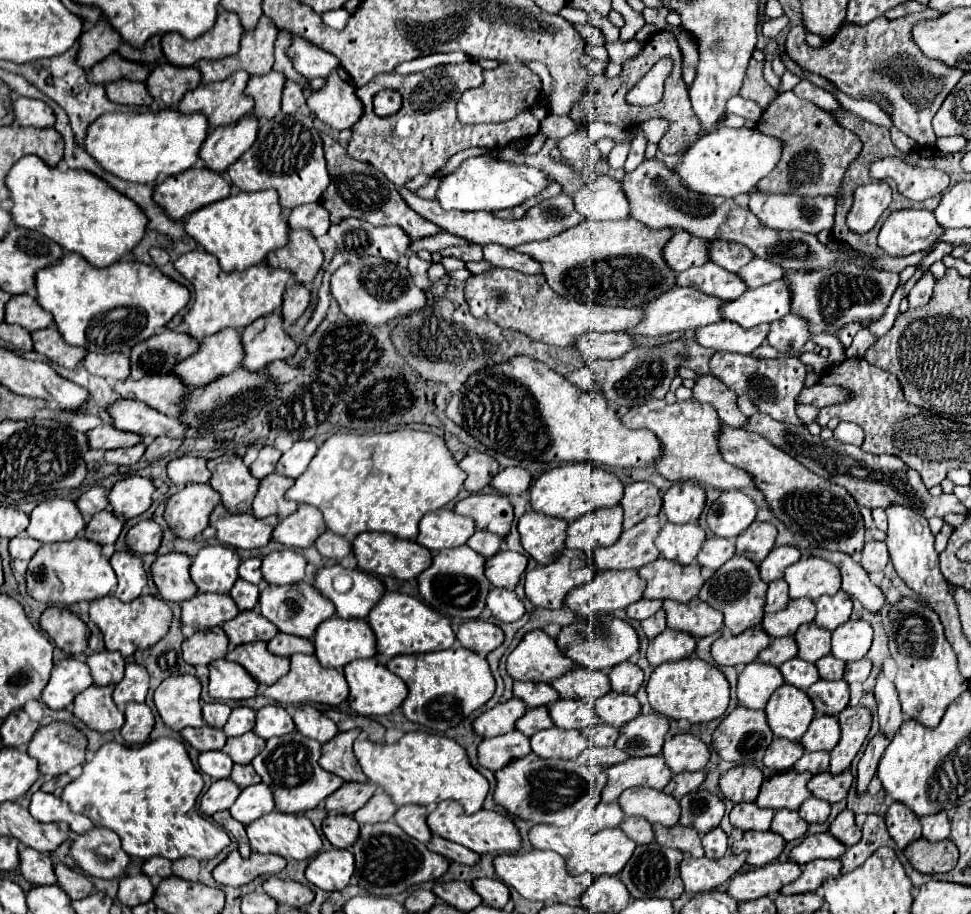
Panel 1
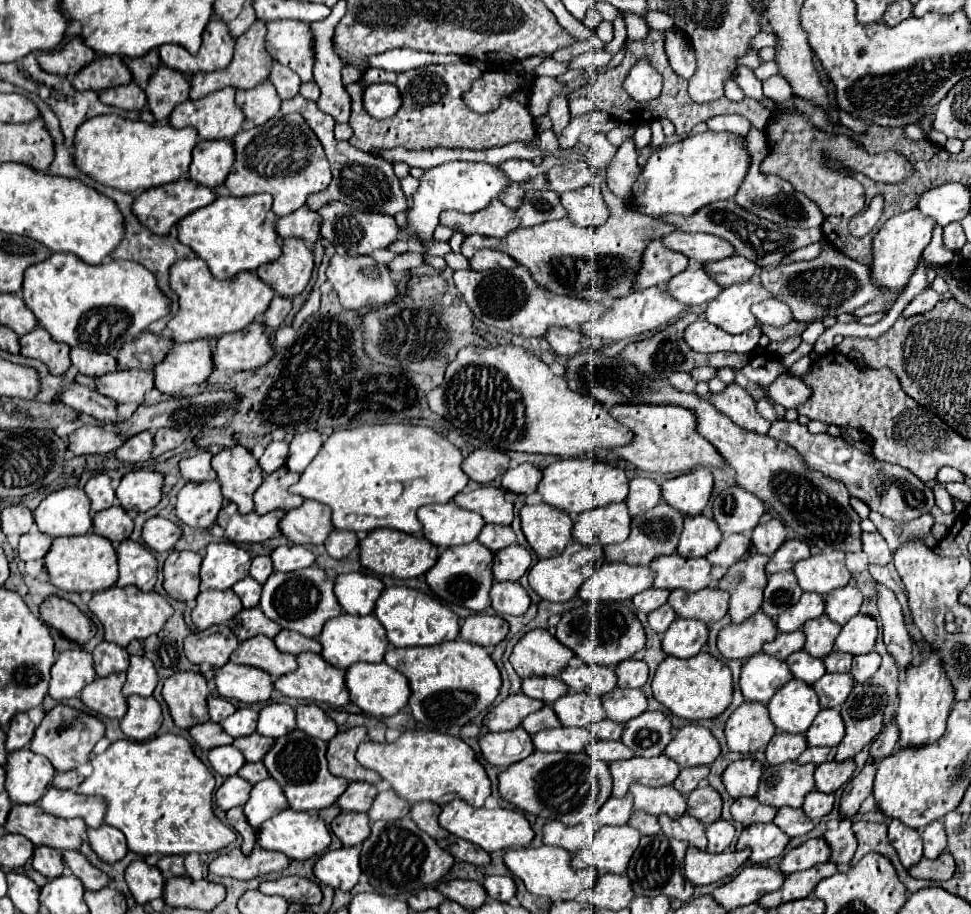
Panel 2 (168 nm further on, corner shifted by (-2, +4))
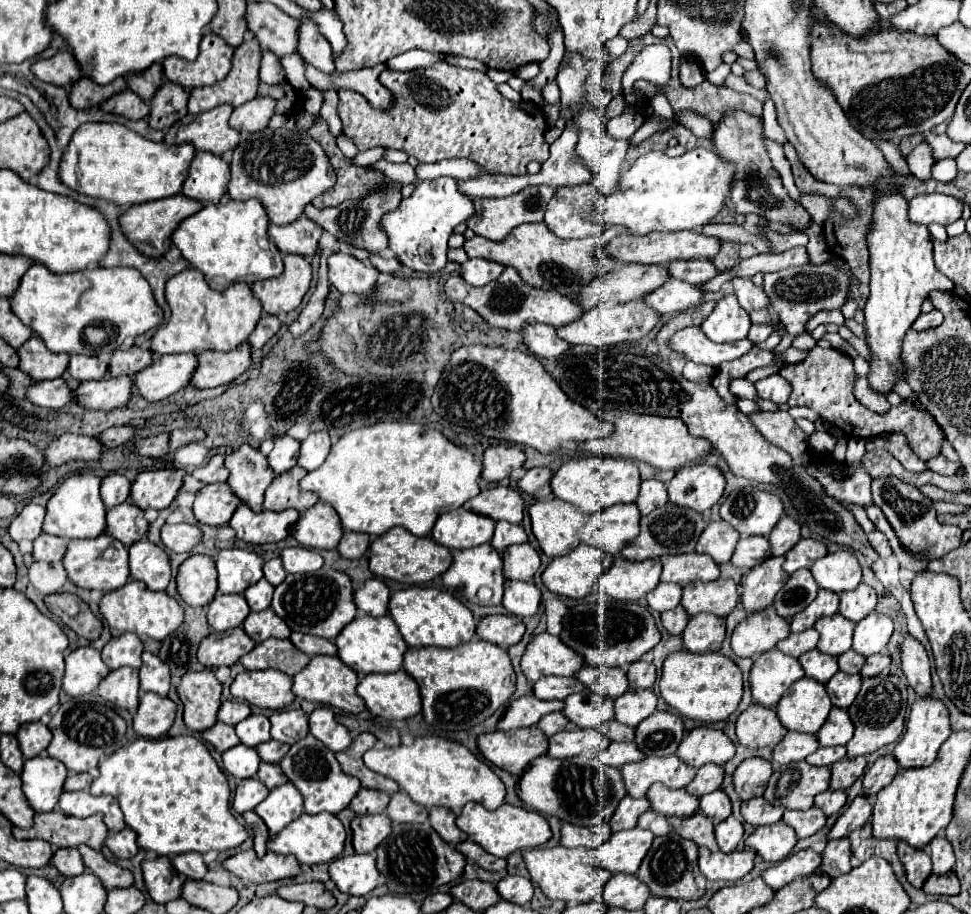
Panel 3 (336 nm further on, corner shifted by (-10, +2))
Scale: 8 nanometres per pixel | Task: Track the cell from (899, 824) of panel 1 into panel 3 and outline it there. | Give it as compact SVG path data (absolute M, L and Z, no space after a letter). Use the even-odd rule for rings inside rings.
M906 842L898 844L898 858L904 864L906 878L914 888L922 888L926 878L932 874L930 856L924 850L914 850Z

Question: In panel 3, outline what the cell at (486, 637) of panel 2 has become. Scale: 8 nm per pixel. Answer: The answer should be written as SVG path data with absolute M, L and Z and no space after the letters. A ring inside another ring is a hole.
M494 614L494 616L482 618L482 622L476 628L476 634L486 642L508 648L508 646L514 646L522 640L524 630L526 630L526 626L524 626L522 618Z

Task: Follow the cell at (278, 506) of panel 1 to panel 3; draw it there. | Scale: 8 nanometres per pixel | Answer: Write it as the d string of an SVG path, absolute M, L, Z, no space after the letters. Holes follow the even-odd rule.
M294 466L292 470L278 474L266 490L264 508L276 510L276 512L286 510L286 508L294 508L298 512L304 512L310 506L314 506L318 502L318 494L302 492L298 486L298 482L304 476L306 476L306 470L302 470L300 466Z

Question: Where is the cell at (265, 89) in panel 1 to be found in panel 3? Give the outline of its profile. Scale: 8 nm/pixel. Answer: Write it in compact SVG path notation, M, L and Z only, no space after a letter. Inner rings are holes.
M254 98L238 108L230 116L230 126L238 132L258 132L264 130L274 116L274 98Z

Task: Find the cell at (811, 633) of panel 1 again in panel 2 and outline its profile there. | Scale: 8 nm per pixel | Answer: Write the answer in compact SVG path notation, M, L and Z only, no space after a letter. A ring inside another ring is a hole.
M822 614L814 620L808 620L802 626L802 632L806 634L804 650L814 658L824 658L834 650L834 640L840 632L840 626L832 622L826 614Z

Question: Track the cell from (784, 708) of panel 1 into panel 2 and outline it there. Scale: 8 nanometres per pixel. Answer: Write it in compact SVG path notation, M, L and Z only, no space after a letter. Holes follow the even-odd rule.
M790 680L771 698L768 704L772 724L790 734L804 734L816 718L818 696L802 680Z

